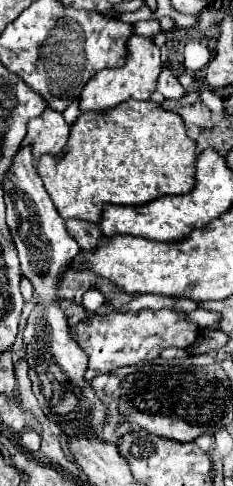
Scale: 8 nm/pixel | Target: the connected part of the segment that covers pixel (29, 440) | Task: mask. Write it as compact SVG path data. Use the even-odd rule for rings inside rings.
M28 431L28 433L22 433L22 445L28 449L28 451L38 451L40 449L40 435L36 431Z

